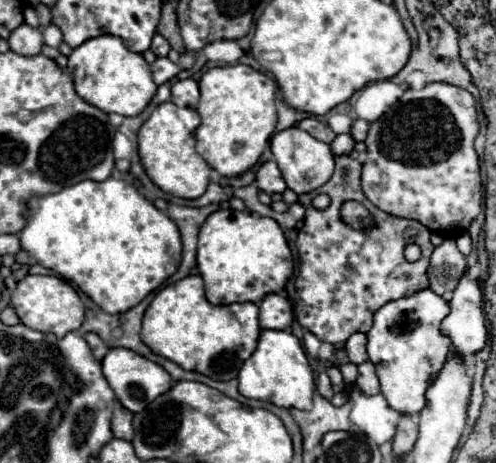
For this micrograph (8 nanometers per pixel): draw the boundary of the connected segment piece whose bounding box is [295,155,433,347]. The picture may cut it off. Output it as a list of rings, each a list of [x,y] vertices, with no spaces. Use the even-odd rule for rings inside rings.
[[[349,155],[335,157],[333,177],[323,187],[309,191],[307,195],[299,195],[299,203],[305,207],[305,225],[301,227],[295,243],[299,251],[295,317],[299,325],[311,331],[319,341],[327,341],[333,347],[343,347],[353,333],[367,333],[371,329],[373,313],[379,307],[429,287],[427,267],[433,253],[433,245],[429,241],[431,231],[419,221],[401,219],[377,209],[361,191],[361,161],[351,159]],[[317,193],[327,193],[331,197],[331,205],[325,211],[317,211],[311,205],[311,199]],[[349,199],[369,207],[375,219],[373,229],[355,231],[341,221],[339,207]],[[405,227],[419,229],[419,235],[405,239]],[[409,243],[421,247],[421,257],[415,263],[409,263],[403,255]]]

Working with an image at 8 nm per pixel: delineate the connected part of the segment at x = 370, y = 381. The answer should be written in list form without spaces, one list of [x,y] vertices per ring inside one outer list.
[[[365,361],[365,363],[359,365],[357,387],[367,395],[377,395],[379,393],[379,379],[377,379],[377,373],[375,373],[375,365],[371,361]]]

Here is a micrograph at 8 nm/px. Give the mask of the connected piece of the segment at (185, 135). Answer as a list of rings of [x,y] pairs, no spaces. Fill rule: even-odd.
[[[161,103],[151,117],[139,129],[139,157],[151,177],[151,181],[163,191],[183,197],[197,199],[209,185],[211,167],[195,151],[195,131],[201,125],[199,113],[189,107],[175,107],[175,103]]]

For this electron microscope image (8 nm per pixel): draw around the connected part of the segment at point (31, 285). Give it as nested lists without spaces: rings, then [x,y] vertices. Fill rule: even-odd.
[[[27,275],[25,279],[21,279],[11,293],[11,307],[17,311],[21,323],[43,333],[53,333],[57,339],[67,335],[69,331],[79,329],[85,313],[77,291],[57,275]]]

